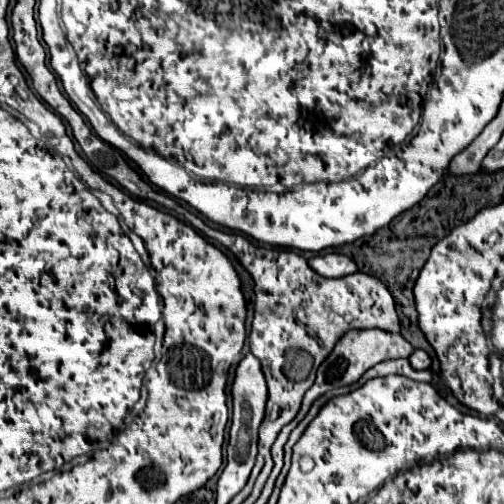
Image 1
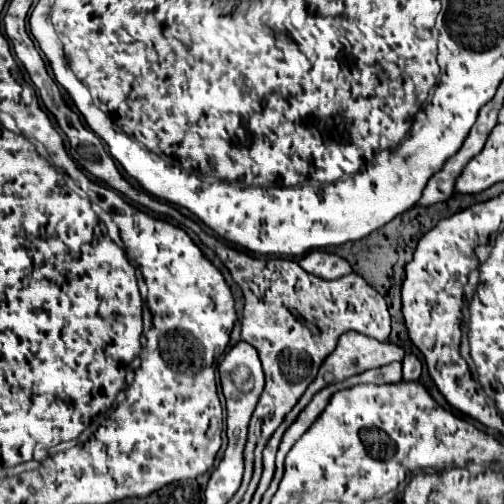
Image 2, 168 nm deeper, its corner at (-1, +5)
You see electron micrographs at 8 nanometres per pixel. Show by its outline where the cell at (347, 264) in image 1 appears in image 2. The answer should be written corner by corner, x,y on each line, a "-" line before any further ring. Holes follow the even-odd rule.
322,250
310,252
304,258
300,258
300,266
306,272
326,278
326,280
334,280
334,278
340,278
340,276
352,272
350,264
344,258
330,254
330,252
322,252

